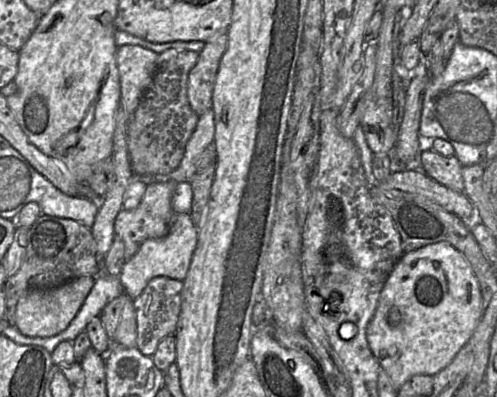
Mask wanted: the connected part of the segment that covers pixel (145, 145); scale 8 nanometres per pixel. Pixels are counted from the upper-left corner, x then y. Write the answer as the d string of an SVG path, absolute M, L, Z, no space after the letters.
M177 50L158 55L152 82L128 126L128 151L134 176L169 175L179 166L200 118L191 108L187 96L188 76L198 55L194 51Z

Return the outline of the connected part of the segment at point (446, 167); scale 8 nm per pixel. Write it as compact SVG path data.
M422 150L418 156L420 169L437 183L463 193L463 165L453 156L443 156L432 150Z

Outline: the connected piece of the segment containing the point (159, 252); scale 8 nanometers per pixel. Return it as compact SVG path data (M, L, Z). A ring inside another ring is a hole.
M174 213L169 232L165 237L145 240L138 251L127 259L118 276L125 294L135 300L156 277L168 277L183 282L197 246L198 235L198 226L193 224L188 213Z

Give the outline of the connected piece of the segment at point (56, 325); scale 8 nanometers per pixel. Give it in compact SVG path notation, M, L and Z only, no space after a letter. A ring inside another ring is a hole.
M83 276L53 289L30 290L16 305L13 325L29 337L52 337L61 333L76 317L94 284L95 277Z

